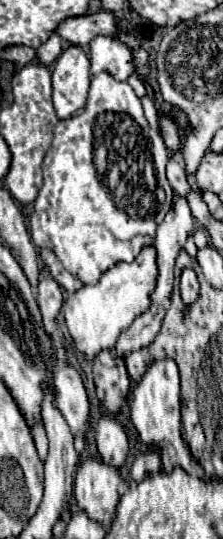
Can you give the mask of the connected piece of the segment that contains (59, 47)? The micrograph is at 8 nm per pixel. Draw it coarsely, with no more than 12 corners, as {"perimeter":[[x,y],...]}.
{"perimeter":[[53,33],[49,41],[37,49],[43,65],[61,55],[63,41]]}

